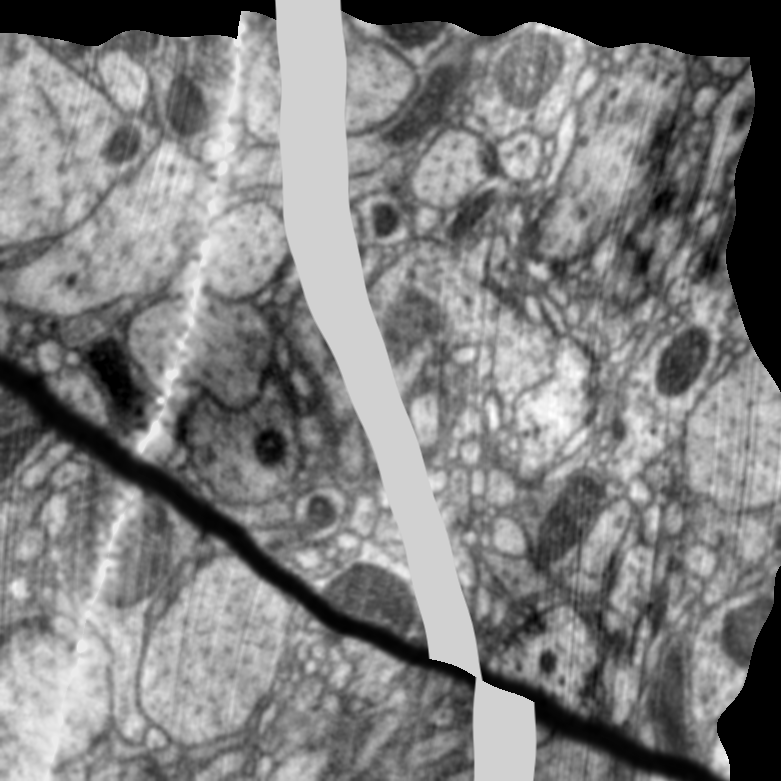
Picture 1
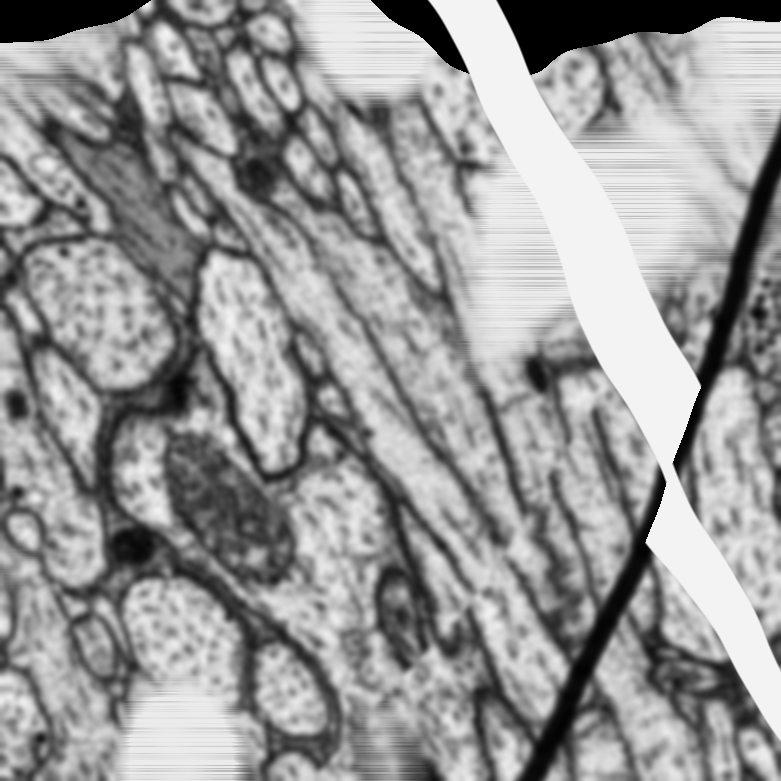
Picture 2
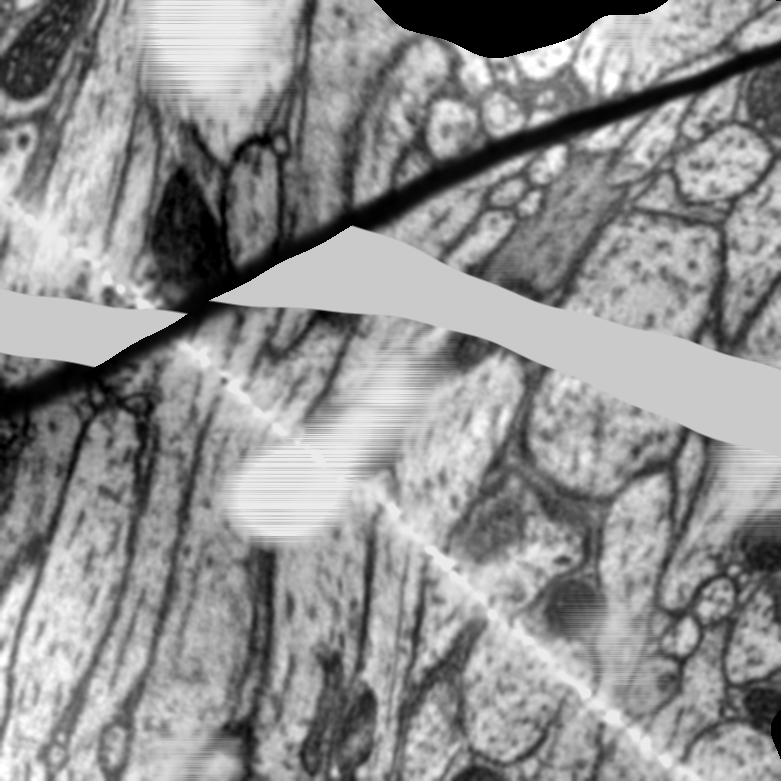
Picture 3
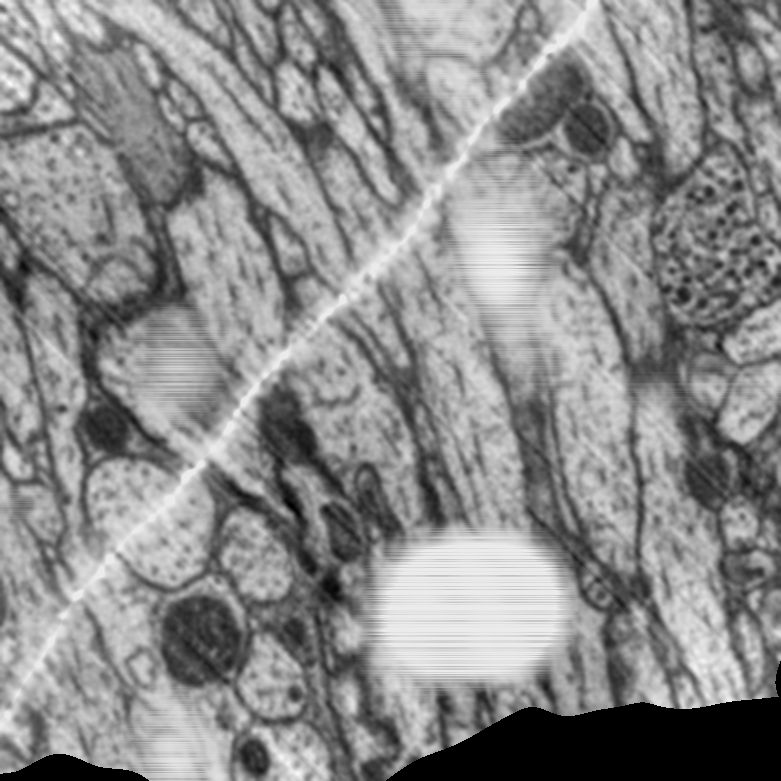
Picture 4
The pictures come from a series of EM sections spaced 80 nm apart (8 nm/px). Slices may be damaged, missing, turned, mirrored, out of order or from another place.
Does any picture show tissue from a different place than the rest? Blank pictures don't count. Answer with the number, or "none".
1

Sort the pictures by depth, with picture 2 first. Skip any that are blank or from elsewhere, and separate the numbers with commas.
2, 4, 3

